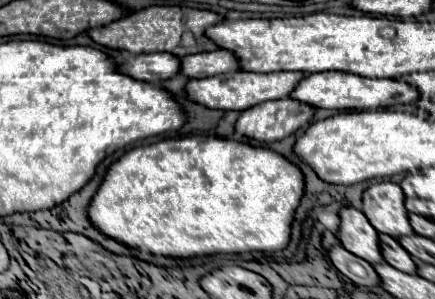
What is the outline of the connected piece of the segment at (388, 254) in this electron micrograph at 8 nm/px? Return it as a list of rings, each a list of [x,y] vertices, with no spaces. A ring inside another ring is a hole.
[[[380,234],[380,250],[384,260],[394,266],[400,272],[406,274],[416,274],[416,266],[412,262],[412,256],[408,256],[408,252],[404,252],[404,248],[398,244],[396,238],[390,238],[386,234]]]

